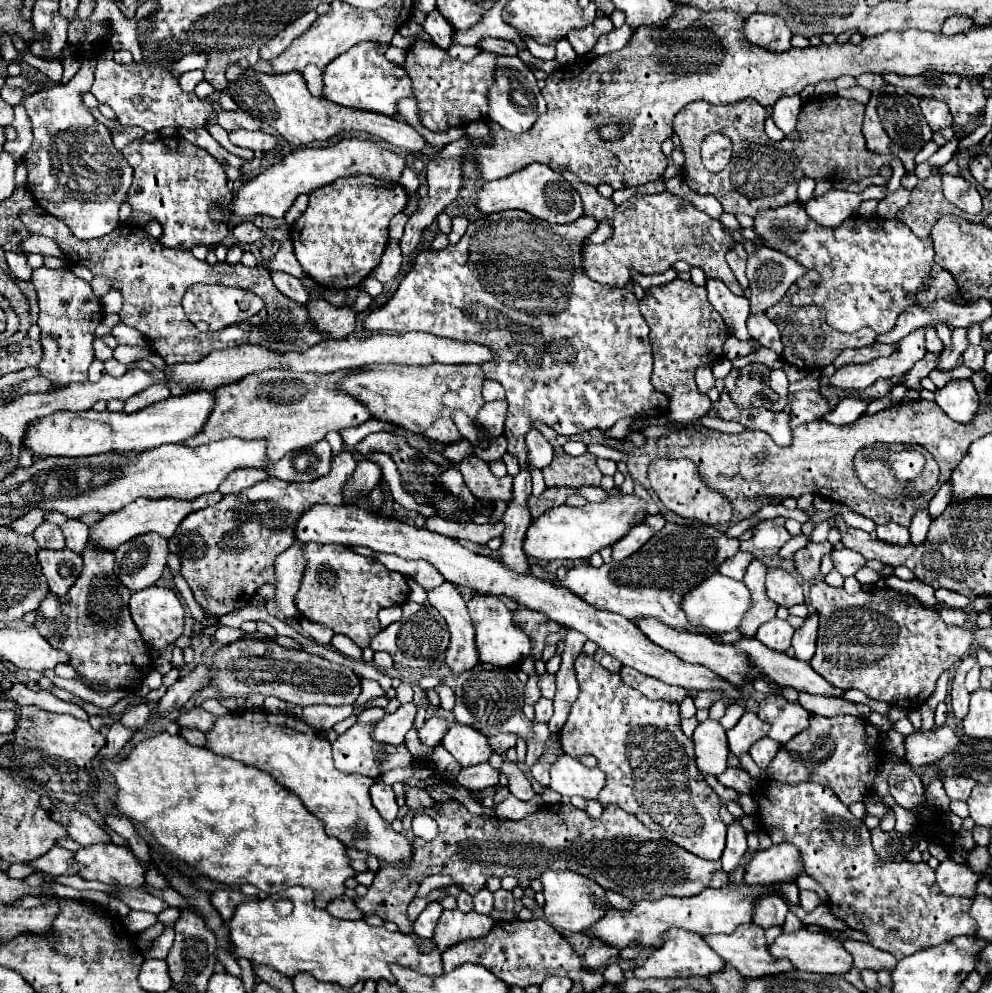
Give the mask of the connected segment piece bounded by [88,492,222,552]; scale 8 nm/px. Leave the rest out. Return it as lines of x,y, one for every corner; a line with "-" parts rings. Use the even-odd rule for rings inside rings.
212,492
212,494
204,494
200,498
194,498
194,500
188,500
188,502
180,502
180,500
160,500
160,502
152,502
148,498
138,498
136,502
124,506
122,510
116,510
112,514
104,514
98,522
94,522
90,526
90,540
94,548
98,550
108,550
108,552
114,552
122,542
128,542
132,540
134,536
140,536
140,534
148,534
148,532
156,532
156,534
162,534
162,538
170,538
178,524
192,512
196,510
202,510
206,506
214,506
216,502
220,502
220,492

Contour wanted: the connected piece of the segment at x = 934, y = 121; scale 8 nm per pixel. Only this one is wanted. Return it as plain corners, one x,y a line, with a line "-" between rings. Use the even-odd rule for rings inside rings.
922,98
920,108
922,108
922,114
924,114
926,122
930,124
930,128
934,132
940,130
940,128
952,126
952,114
950,114
950,110
944,102
934,100
934,98

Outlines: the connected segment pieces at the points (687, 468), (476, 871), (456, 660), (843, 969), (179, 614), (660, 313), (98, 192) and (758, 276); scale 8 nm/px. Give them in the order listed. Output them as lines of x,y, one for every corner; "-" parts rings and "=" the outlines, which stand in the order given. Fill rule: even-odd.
654,460
649,466
648,476
656,496
674,514
678,514
682,518
696,518
710,526
730,520
730,516
732,516
730,502
724,500
724,496
708,490
704,480
696,474
696,466
692,466
692,462
688,462
688,460
=
448,798
434,808
410,810
402,818
402,824
402,834
414,844
412,862
408,866
382,862
368,894
354,902
366,916
374,914
384,922
394,922
404,934
412,932
406,908
414,900
420,882
430,874
450,874
456,884
474,896
484,888
490,876
514,876
520,884
528,884
548,870
572,870
632,902
656,902
664,896
696,896
704,888
722,888
728,882
728,874
722,870
720,860
708,862
690,854
666,840
660,832
648,830
632,814
614,804
604,806
600,820
588,818
584,810
578,810
572,804
546,804
536,812
526,814
522,820
504,820
488,814
472,814
466,806
-
416,814
436,818
440,832
434,840
426,842
412,834
412,818
=
444,582
436,590
428,592
428,602
444,616
450,630
450,646
444,654
446,666
454,676
474,668
478,664
476,658
476,642
472,620
468,618
466,602
458,588
452,582
=
798,930
794,934
782,932
772,946
768,946
768,952
774,958
788,958
796,970
804,972
818,972
818,974
846,974
852,968
852,956
844,950
842,942
836,938
830,938
822,932
808,932
=
150,586
148,590
140,590
136,594
132,594
130,598
130,616
136,624
136,628
140,630
142,640
154,648
154,652
164,650
166,646
174,644
182,630
184,630
184,608
180,604
180,600
176,598
174,590
170,588
162,588
162,586
=
680,278
664,284
664,286
644,290
644,298
640,300
640,312
650,326
650,346
652,346
652,356
654,356
652,384
656,386
656,390
668,394
668,398
670,398
670,418
674,422
700,420
702,416
706,416
712,402
710,402
708,396
704,396
698,390
698,386
694,382
694,372
696,372
698,366
712,366
712,364
716,364
716,360
720,360
724,340
730,336
724,320
720,318
720,314
708,302
704,286
696,286
696,284
684,282
=
84,55
80,70
66,86
52,86
30,94
24,108
32,122
32,146
22,162
28,170
26,190
48,214
62,220
76,238
102,238
118,226
118,208
126,200
132,168
114,148
110,130
96,122
80,96
94,81
95,55
=
752,246
748,254
748,270
746,270
746,276
750,280
750,290
752,290
750,314
764,314
770,306
776,306
786,294
786,290
804,274
806,274
804,266
800,266
798,262
792,262
792,258
764,246

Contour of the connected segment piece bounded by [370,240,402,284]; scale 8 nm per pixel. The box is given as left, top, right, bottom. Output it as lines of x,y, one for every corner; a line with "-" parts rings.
388,242
386,250
384,250
384,256
382,256
382,262
378,264
378,268
370,274
372,278
376,278
378,282
388,282
392,280
398,272
400,272
400,266
402,266
402,254
400,254
400,244
398,242

